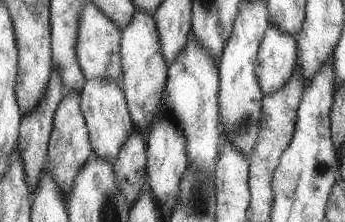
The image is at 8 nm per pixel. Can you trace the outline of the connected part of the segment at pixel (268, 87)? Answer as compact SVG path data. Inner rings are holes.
M269 26L257 56L256 74L263 96L283 88L297 64L297 41L291 34Z

